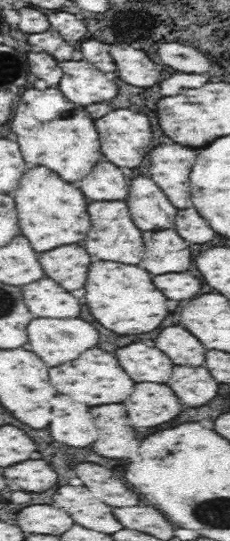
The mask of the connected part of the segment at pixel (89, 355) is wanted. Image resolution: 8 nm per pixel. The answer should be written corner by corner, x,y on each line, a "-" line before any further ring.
91,348
85,350
77,360
65,362
49,370
51,384
57,388
59,394
71,396
75,402
83,402
87,406
101,406
101,404
119,404
131,396
135,382
123,372
117,358
105,350

